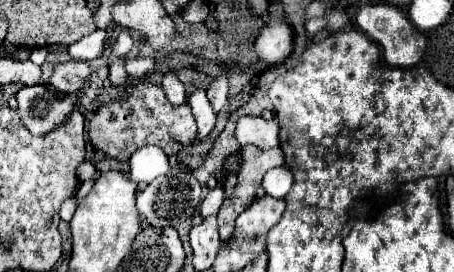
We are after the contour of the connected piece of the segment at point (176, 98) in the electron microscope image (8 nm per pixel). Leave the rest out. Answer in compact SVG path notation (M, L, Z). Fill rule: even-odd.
M174 70L166 72L162 78L162 86L166 90L166 98L172 104L184 104L186 102L186 92L184 92L184 84L178 80L178 74Z

